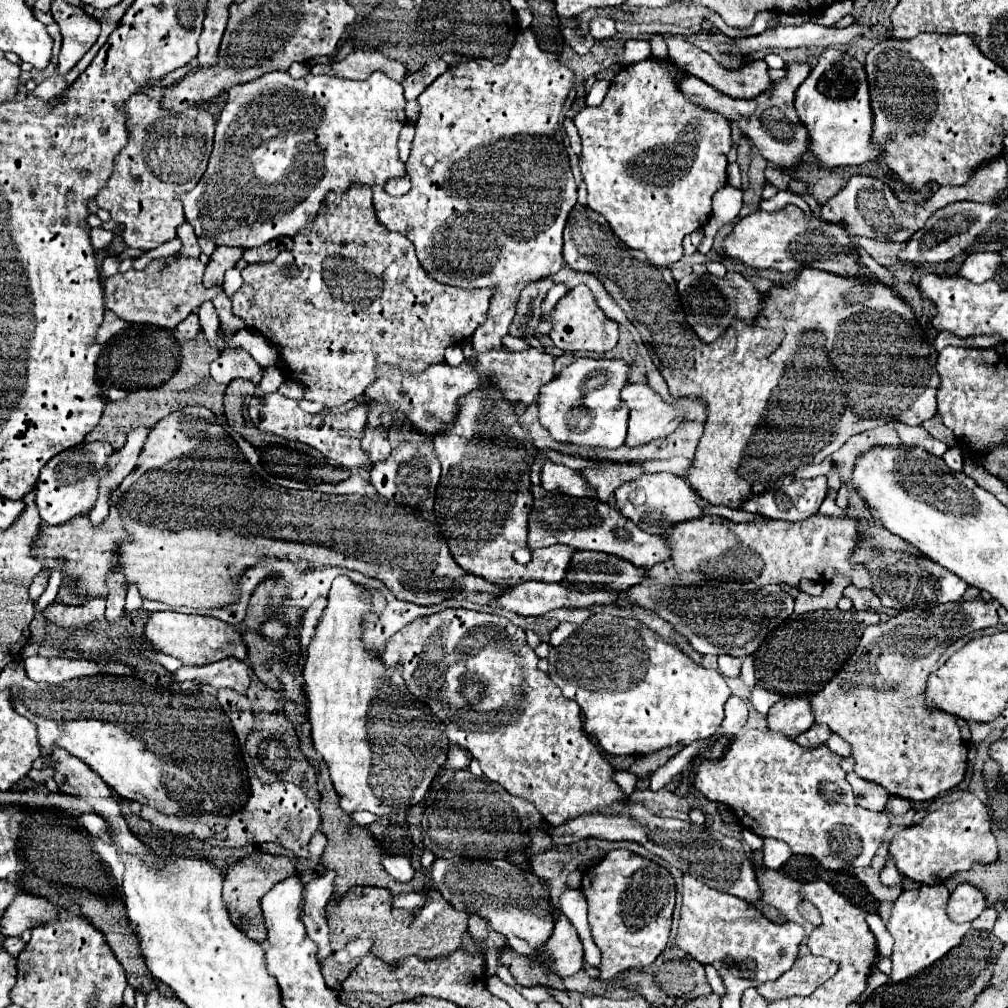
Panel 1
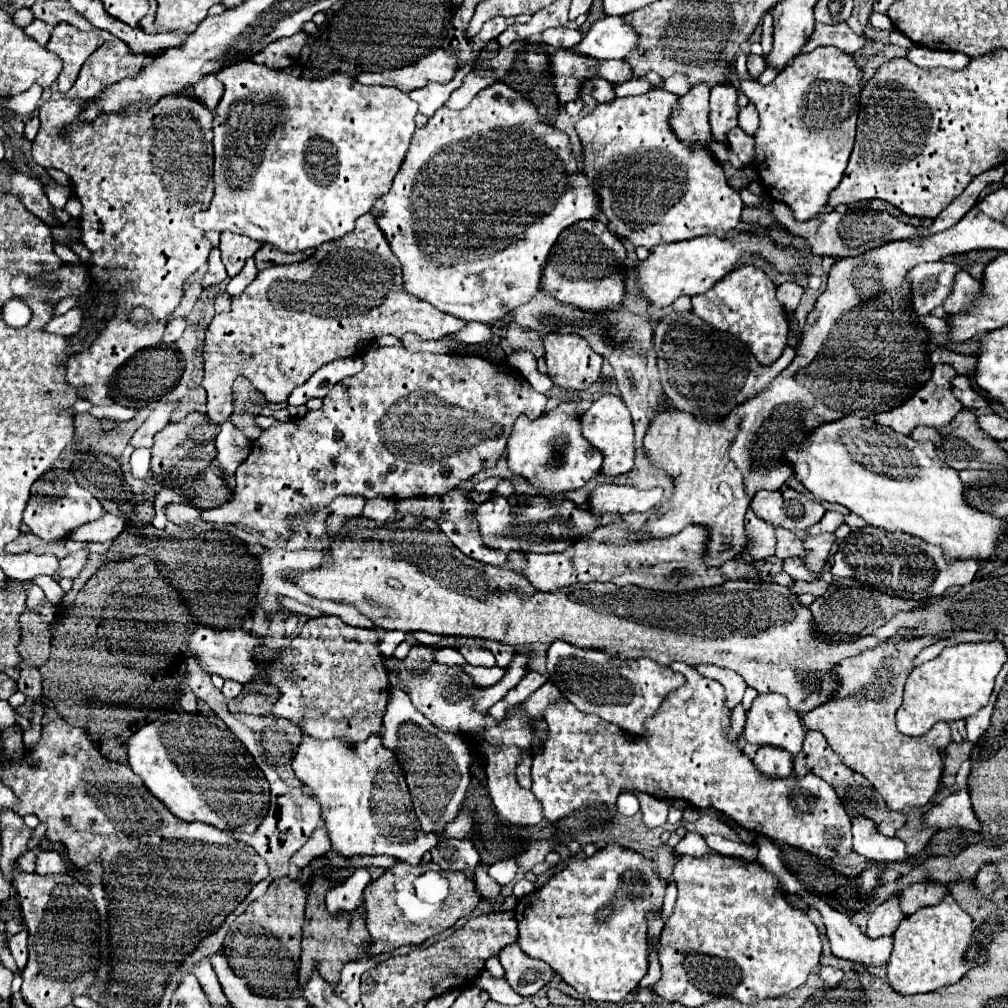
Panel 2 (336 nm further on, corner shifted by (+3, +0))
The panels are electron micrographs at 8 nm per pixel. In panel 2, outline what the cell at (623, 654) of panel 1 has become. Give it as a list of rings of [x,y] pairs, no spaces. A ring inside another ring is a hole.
[[[555,641],[549,645],[547,653],[547,669],[551,683],[565,695],[569,701],[581,709],[583,713],[593,713],[609,723],[621,725],[631,733],[643,733],[645,719],[657,713],[657,707],[667,697],[669,691],[681,687],[685,677],[677,675],[669,667],[661,667],[647,657],[625,661],[625,663],[609,663],[611,659],[605,653],[597,653],[591,649],[577,649],[575,645],[565,645],[565,641]]]

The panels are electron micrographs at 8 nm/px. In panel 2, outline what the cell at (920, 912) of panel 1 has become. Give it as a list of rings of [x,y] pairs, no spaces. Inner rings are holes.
[[[945,895],[937,905],[923,907],[905,917],[893,933],[893,953],[887,965],[889,985],[901,995],[929,993],[945,985],[957,983],[969,969],[981,965],[987,957],[983,947],[975,947],[975,925],[953,895]],[[975,949],[977,957],[969,953]]]

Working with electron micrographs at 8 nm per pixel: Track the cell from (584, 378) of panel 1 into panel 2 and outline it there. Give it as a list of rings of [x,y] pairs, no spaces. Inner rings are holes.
[[[561,403],[557,409],[529,421],[519,417],[507,439],[507,463],[515,477],[523,477],[545,493],[565,493],[583,487],[601,469],[601,453],[581,437],[575,403]]]

